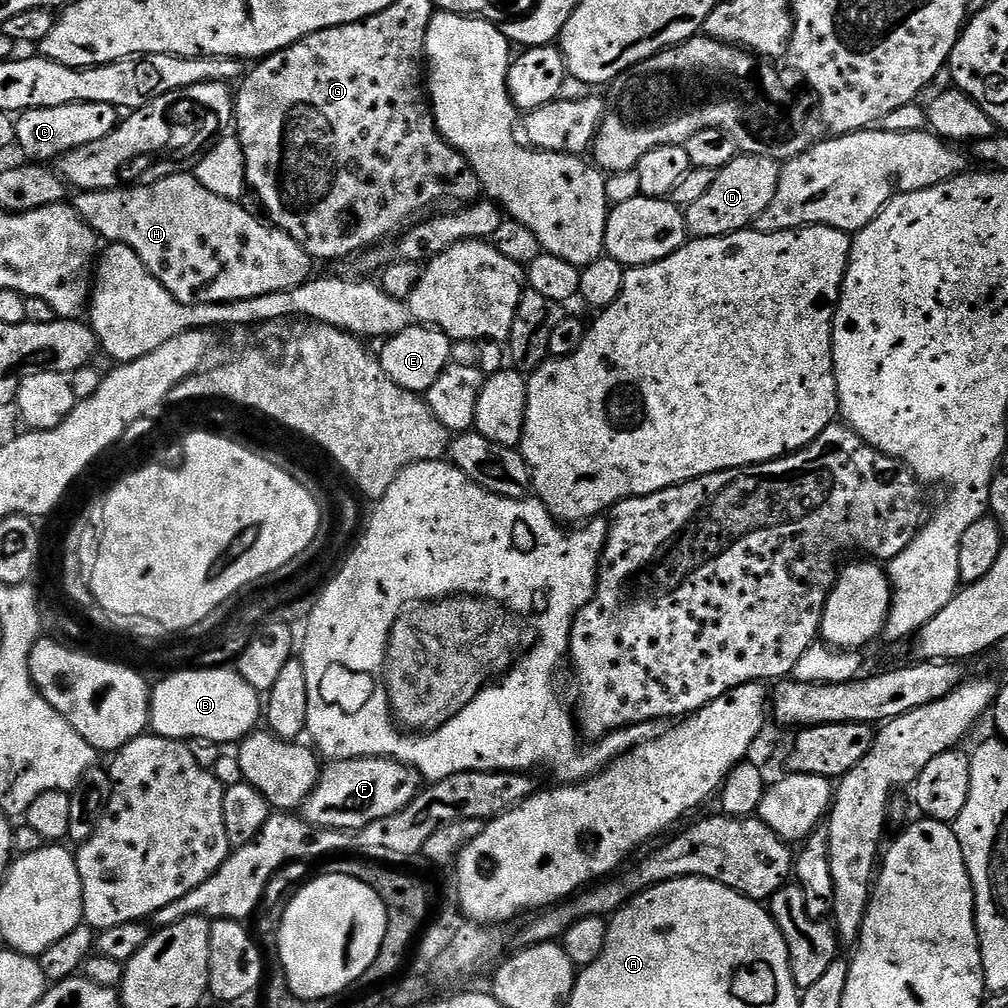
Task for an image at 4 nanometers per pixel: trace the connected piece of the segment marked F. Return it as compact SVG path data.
M363 756L353 760L334 760L320 769L320 777L314 790L304 799L302 815L304 819L325 830L355 830L378 822L390 814L398 814L421 791L422 780L412 769L386 756Z

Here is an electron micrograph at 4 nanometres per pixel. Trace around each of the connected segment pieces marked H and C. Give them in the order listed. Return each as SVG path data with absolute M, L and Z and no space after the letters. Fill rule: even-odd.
M178 172L161 180L152 180L147 183L140 184L137 188L121 186L105 192L81 192L75 197L77 200L74 201L74 207L77 214L96 231L97 237L104 239L105 236L105 241L130 246L130 250L134 250L134 254L138 254L138 258L142 258L146 270L150 270L150 274L154 274L154 278L158 278L158 282L162 282L162 286L166 286L166 290L170 290L170 294L179 304L221 304L242 298L258 298L262 294L274 294L282 290L296 288L313 275L314 261L312 257L306 254L306 250L302 250L302 246L298 246L298 242L294 242L294 238L290 238L271 223L265 222L263 219L260 221L258 217L251 216L243 208L245 206L243 203L218 198L218 194L210 194L210 190L206 190L206 186L202 186L202 182L198 182L195 175Z
M74 102L66 106L26 110L15 117L15 147L21 148L29 161L55 162L70 150L78 150L78 146L87 146L90 142L98 142L98 138L106 138L121 119L121 109L106 102Z

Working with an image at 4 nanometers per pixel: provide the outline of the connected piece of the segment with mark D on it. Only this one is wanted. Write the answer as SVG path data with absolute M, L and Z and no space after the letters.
M738 154L725 168L717 171L710 190L691 204L684 213L689 233L693 237L728 236L731 232L742 232L755 225L758 214L770 206L778 190L781 165L765 156Z

